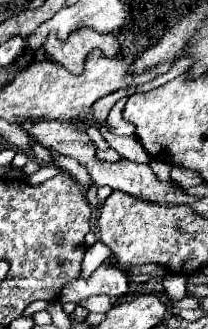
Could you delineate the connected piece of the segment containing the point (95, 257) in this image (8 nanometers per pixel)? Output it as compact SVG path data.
M97 242L95 246L87 248L87 254L83 258L83 268L81 268L81 278L89 278L107 258L113 256L113 250L103 246L103 242Z

